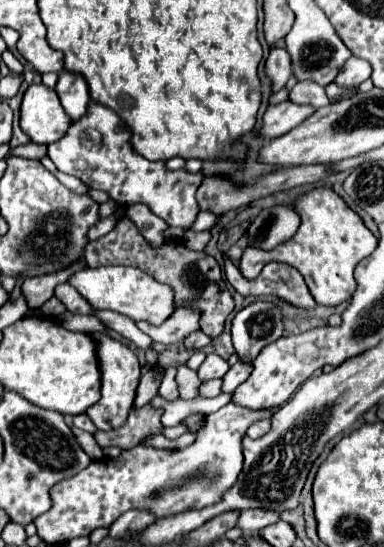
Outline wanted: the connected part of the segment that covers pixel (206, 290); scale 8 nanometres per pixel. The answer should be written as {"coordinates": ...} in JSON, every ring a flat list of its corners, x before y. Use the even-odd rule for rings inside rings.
{"coordinates":[[125,216,117,222,117,226,107,232,105,236,89,242,85,248,85,262,91,268,97,266,135,266,153,276,161,284,169,284,175,294,175,308,193,308,201,314,199,326,201,332,215,338,221,334,225,318,233,312,233,298,227,290,227,284,223,282,221,266,213,256,207,256,205,252,195,252,185,246,183,240,169,238,161,246,151,246,137,226]]}

